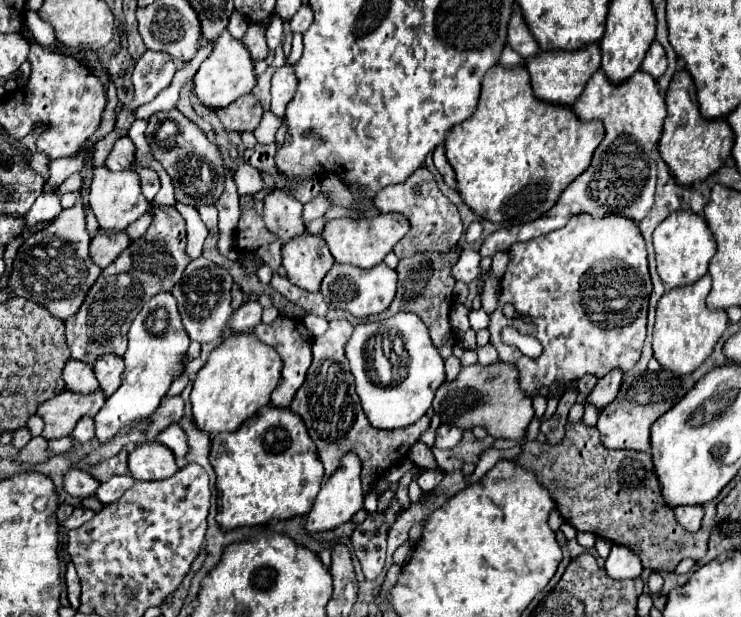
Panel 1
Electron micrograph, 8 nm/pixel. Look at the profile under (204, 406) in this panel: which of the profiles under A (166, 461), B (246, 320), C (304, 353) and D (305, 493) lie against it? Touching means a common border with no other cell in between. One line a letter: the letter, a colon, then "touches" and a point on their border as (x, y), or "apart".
A: apart
B: touches (238, 333)
C: touches (279, 357)
D: touches (242, 423)

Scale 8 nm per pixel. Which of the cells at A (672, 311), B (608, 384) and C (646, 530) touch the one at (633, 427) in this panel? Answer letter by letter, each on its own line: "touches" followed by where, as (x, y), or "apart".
A: touches (671, 371)
B: touches (616, 395)
C: touches (617, 449)

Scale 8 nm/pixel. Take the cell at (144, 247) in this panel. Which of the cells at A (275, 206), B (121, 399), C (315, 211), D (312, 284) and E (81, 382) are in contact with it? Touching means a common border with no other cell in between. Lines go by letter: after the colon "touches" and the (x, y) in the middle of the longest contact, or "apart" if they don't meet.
A: apart
B: touches (137, 314)
C: apart
D: apart
E: touches (82, 361)

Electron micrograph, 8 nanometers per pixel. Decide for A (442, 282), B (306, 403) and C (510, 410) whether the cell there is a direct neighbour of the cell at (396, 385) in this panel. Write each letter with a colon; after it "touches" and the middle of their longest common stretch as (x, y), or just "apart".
A: touches (427, 329)
B: touches (359, 396)
C: touches (435, 392)

